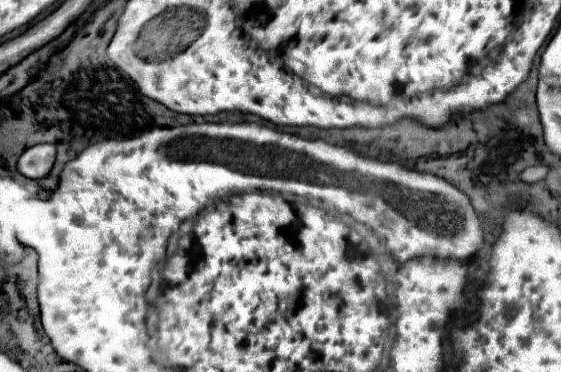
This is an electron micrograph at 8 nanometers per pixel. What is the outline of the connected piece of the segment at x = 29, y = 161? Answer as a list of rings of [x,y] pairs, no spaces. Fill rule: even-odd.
[[[42,143],[26,149],[18,159],[18,171],[28,179],[42,179],[50,173],[56,157],[56,147]]]

